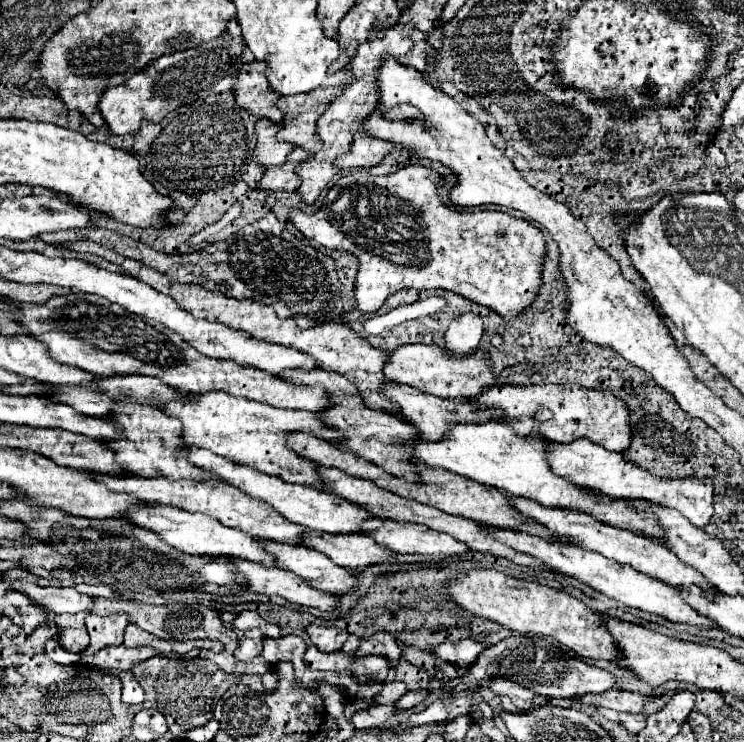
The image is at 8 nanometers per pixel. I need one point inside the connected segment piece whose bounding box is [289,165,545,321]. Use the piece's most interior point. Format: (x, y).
(403, 235)

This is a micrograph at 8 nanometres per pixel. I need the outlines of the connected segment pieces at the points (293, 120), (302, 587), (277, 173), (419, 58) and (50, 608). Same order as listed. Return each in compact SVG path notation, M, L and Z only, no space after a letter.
M321 87L305 95L281 97L279 107L285 111L285 129L279 131L279 141L291 141L317 153L321 139L317 137L317 119L327 111L327 105L343 93L343 87Z
M235 559L235 565L249 579L247 585L249 591L263 593L269 597L279 595L289 603L315 607L319 611L333 611L339 605L335 595L313 589L303 577L295 573L287 573L283 569L267 569L263 565L255 565L251 561L239 561L239 559Z
M303 149L295 151L295 153L287 159L285 165L281 165L281 167L269 167L269 169L265 171L263 179L259 181L259 187L265 187L265 189L269 189L269 191L291 191L291 193L297 191L301 179L299 179L299 175L295 173L295 165L307 161L309 157L311 157L311 155L305 153Z
M413 31L413 43L415 43L413 49L411 49L407 55L399 57L397 61L399 61L401 65L405 65L405 67L413 67L413 69L425 73L425 65L427 65L427 59L425 59L425 57L427 57L425 41L427 41L427 35L425 35L425 33Z
M11 581L5 583L13 587L15 591L25 593L31 601L35 601L41 609L47 613L79 613L79 611L89 611L93 605L91 595L83 595L77 589L53 589L53 587L37 587L25 581Z

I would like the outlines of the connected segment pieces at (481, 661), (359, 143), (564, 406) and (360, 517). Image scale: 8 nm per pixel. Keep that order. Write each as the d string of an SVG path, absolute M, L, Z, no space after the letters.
M511 635L507 639L501 639L499 643L487 647L465 671L465 675L451 679L449 683L443 683L443 691L453 691L459 685L479 685L481 681L489 681L495 677L513 679L515 683L545 695L549 699L553 697L579 697L585 693L603 693L615 685L615 677L599 667L587 665L579 659L567 657L565 651L561 651L555 643L543 639L543 637L525 637L525 635Z
M365 131L357 133L357 139L353 141L353 147L347 155L343 155L339 161L343 167L357 167L357 169L369 169L375 167L395 149L395 143L369 137Z
M499 385L499 389L491 389L491 393L475 397L473 403L477 407L503 409L505 419L501 423L511 425L511 429L515 429L517 433L529 433L529 429L533 429L533 413L539 409L549 409L553 413L553 419L547 423L539 423L539 431L545 439L551 439L555 443L573 443L577 439L589 439L617 453L625 453L631 445L631 411L619 397L609 391L585 389L581 385Z
M187 447L183 453L187 453L189 461L193 461L197 467L201 467L203 471L211 471L215 473L219 479L243 489L243 493L251 493L251 497L259 497L261 501L267 501L271 507L275 507L283 517L287 517L289 521L295 521L307 529L313 531L321 531L321 533L361 533L363 527L361 523L367 519L375 519L375 515L371 515L365 507L359 507L335 493L327 493L327 491L315 491L315 489L307 489L305 485L291 485L285 483L279 477L271 477L265 473L259 473L257 469L251 467L243 467L243 465L235 465L233 461L227 461L225 457L219 457L207 449L191 449Z

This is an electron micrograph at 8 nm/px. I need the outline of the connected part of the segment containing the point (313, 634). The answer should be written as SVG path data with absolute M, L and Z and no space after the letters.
M309 625L307 635L311 643L323 651L323 653L335 653L343 649L343 643L347 641L347 631L337 631L335 627L317 627Z

